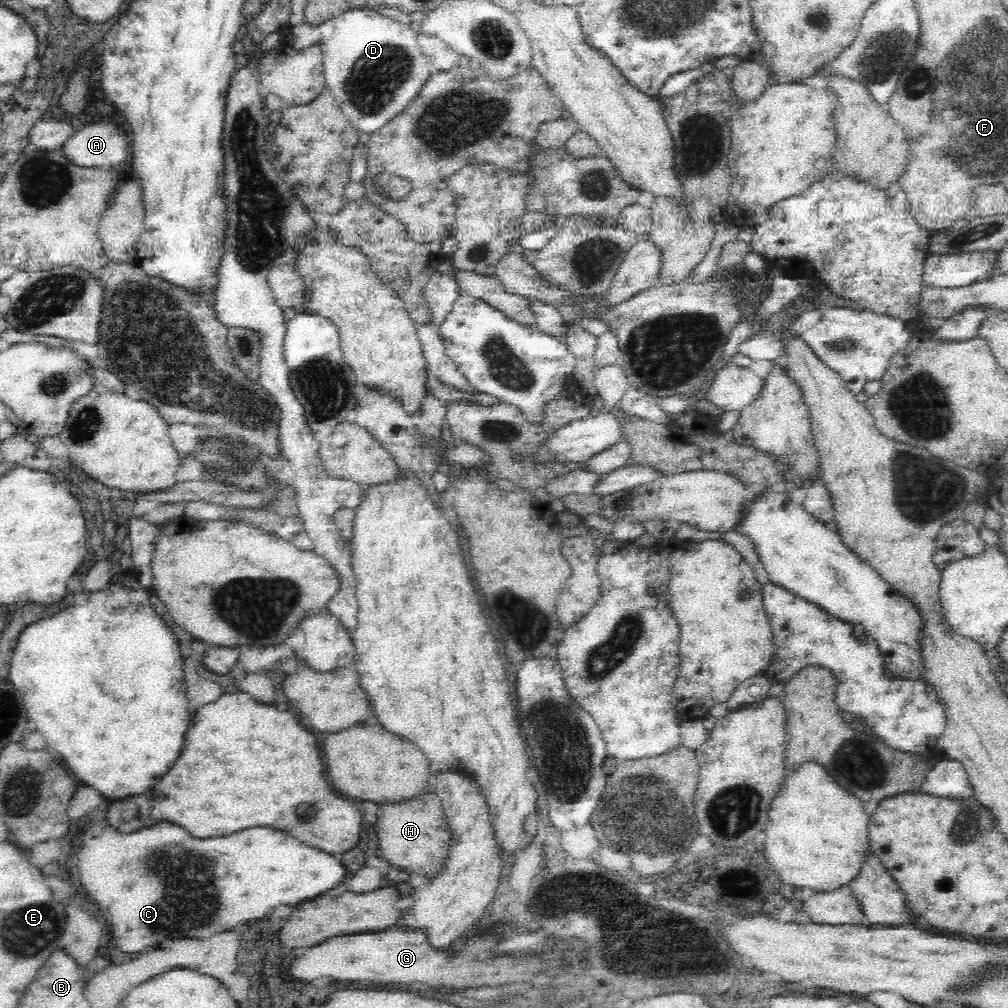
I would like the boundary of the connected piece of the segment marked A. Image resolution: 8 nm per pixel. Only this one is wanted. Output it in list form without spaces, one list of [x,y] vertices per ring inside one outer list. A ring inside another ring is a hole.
[[[109,120],[75,132],[64,142],[63,154],[76,166],[112,168],[127,159],[130,149],[121,124]]]

